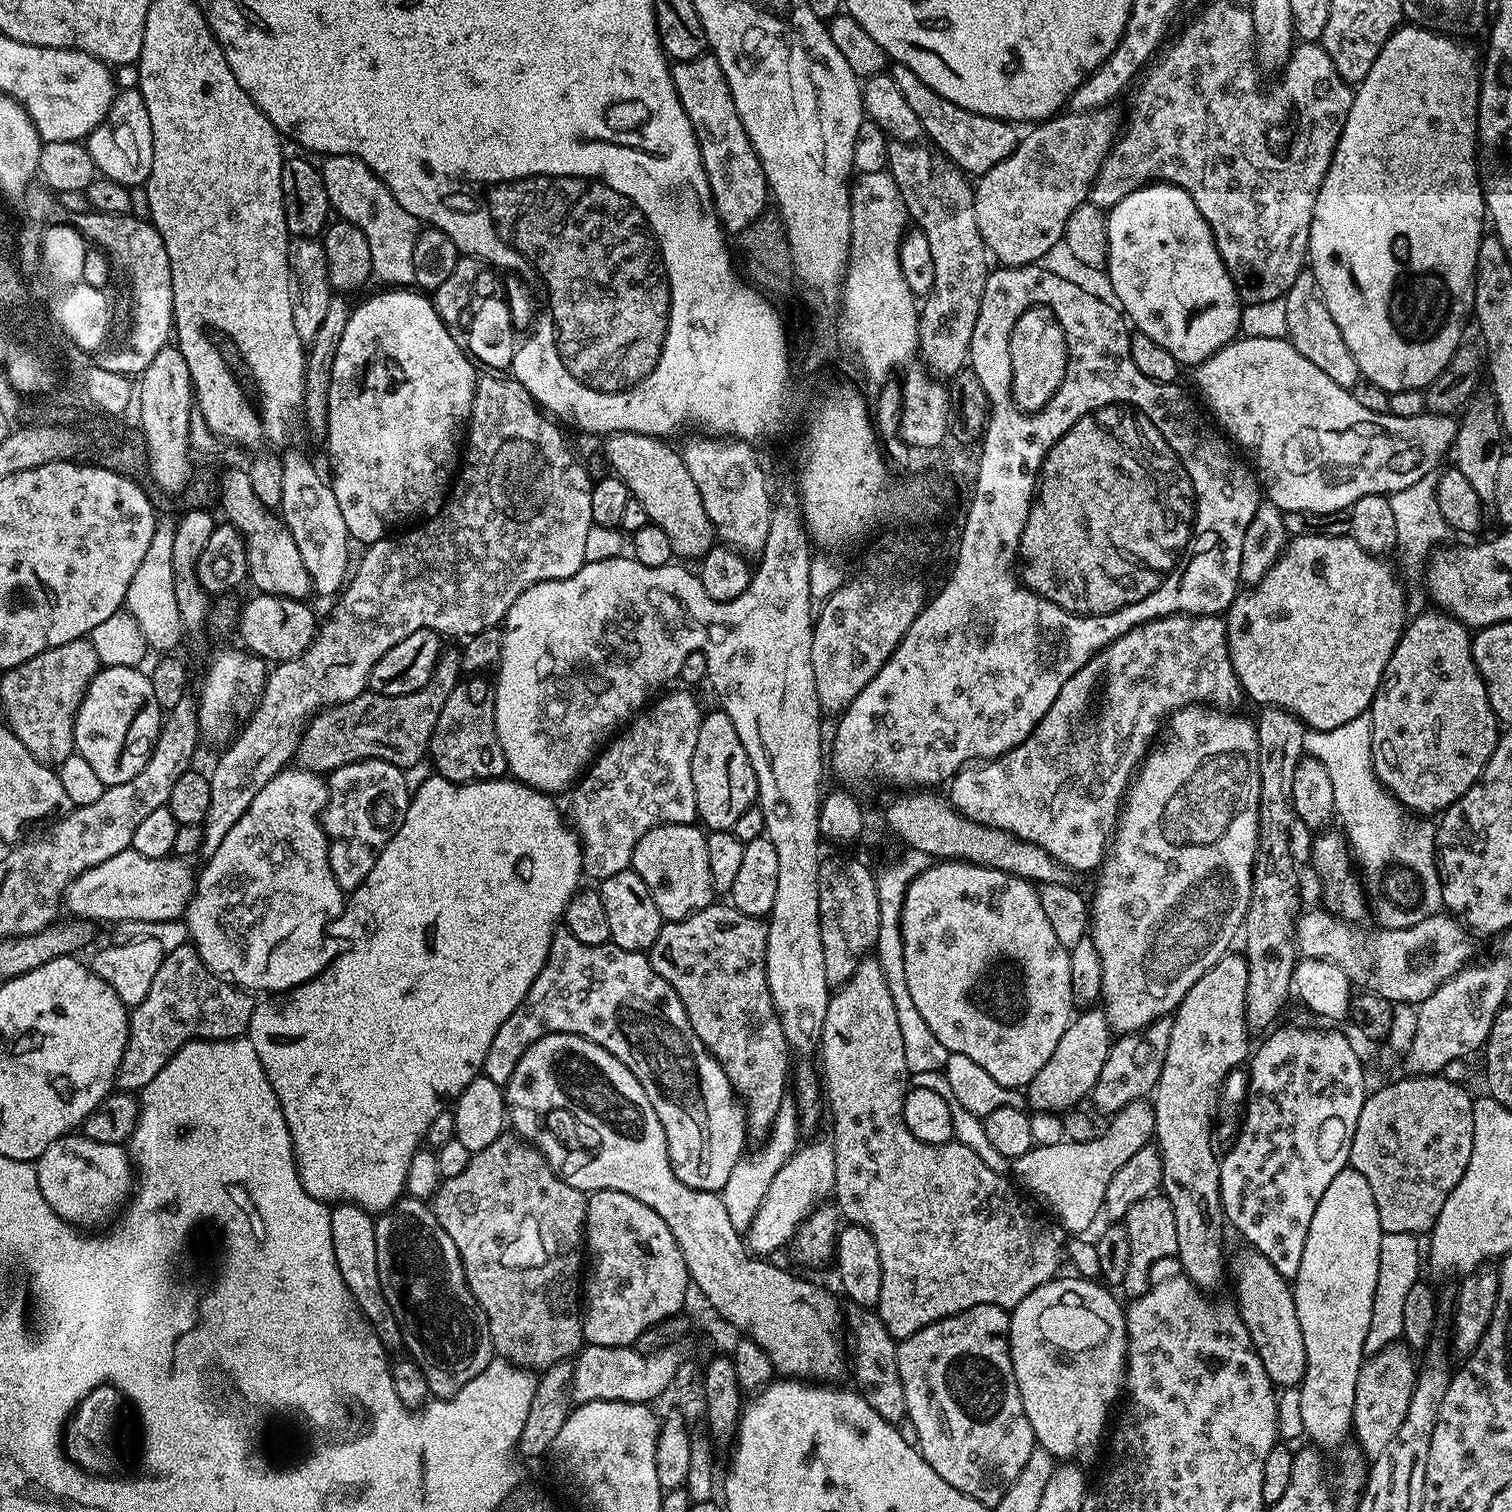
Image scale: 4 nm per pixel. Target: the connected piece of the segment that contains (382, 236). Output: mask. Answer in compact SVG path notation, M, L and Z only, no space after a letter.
M330 156L319 165L322 174L322 182L326 186L328 203L333 209L340 211L339 215L348 220L362 234L366 234L366 243L370 246L370 262L372 263L372 276L380 279L384 286L412 286L414 278L414 246L418 233L418 221L394 198L394 194L368 169L366 162L362 162L357 156Z

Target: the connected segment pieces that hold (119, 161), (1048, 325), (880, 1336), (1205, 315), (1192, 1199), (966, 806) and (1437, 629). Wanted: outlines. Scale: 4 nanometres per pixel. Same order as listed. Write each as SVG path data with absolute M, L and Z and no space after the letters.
M121 87L112 100L106 118L86 138L90 158L94 158L97 173L127 188L143 185L148 179L154 162L154 134L150 126L150 114L139 87Z
M1035 304L1014 322L1010 338L1010 362L1012 363L1012 400L1021 412L1040 411L1054 398L1062 386L1068 365L1068 347L1062 326L1051 308Z
M859 1306L849 1307L846 1312L846 1324L852 1327L852 1348L850 1344L850 1372L856 1375L855 1387L866 1402L882 1418L893 1422L903 1421L907 1417L906 1390L902 1390L902 1378L898 1374L898 1341L886 1330L875 1311Z
M1153 182L1144 185L1143 188L1134 190L1134 194L1128 194L1122 198L1122 202L1111 205L1107 209L1108 217L1108 262L1106 273L1108 280L1112 283L1112 292L1115 303L1122 309L1125 317L1134 325L1135 331L1146 334L1146 338L1154 338L1158 346L1163 346L1182 366L1195 366L1203 362L1206 358L1214 355L1218 349L1225 348L1230 341L1237 339L1240 332L1240 314L1242 311L1242 301L1239 292L1236 291L1236 284L1230 278L1226 266L1222 262L1222 254L1218 254L1218 246L1214 242L1214 234L1202 218L1198 206L1194 206L1194 198L1186 190L1182 190L1176 184L1166 184L1163 182Z
M1229 954L1223 956L1217 964L1210 966L1194 986L1182 998L1182 1002L1176 1008L1174 1015L1171 1017L1172 1029L1170 1030L1170 1050L1166 1050L1166 1062L1162 1062L1162 1074L1158 1074L1158 1082L1154 1091L1151 1093L1150 1100L1152 1113L1156 1130L1154 1133L1155 1143L1158 1145L1158 1151L1164 1162L1164 1182L1162 1185L1163 1195L1167 1196L1170 1206L1174 1206L1174 1222L1178 1226L1178 1250L1175 1259L1180 1260L1179 1271L1187 1276L1197 1289L1209 1290L1216 1288L1224 1280L1224 1228L1226 1229L1226 1217L1224 1207L1222 1206L1222 1194L1220 1193L1220 1160L1218 1152L1212 1149L1212 1115L1216 1112L1216 1107L1220 1104L1220 1087L1224 1084L1224 1079L1239 1066L1240 1063L1247 1061L1250 1056L1250 1047L1248 1048L1248 1035L1250 1029L1244 1020L1244 1011L1246 1010L1246 982L1248 981L1248 962L1240 954Z
M1177 614L1174 616L1160 616L1157 620L1148 620L1137 628L1131 628L1126 634L1122 634L1114 642L1110 642L1100 652L1096 652L1062 686L1058 698L1054 698L1054 706L1046 710L1042 722L1029 736L1018 746L1014 746L1004 756L996 756L992 760L985 760L975 766L965 766L952 777L947 785L946 792L952 801L952 807L958 809L966 818L970 818L979 824L985 824L998 830L1006 830L1026 842L1034 842L1034 846L1042 846L1046 854L1058 858L1065 866L1072 869L1073 873L1095 873L1104 863L1104 857L1110 848L1113 832L1116 831L1116 819L1120 816L1120 805L1124 802L1124 794L1128 791L1146 753L1153 747L1157 739L1156 731L1160 723L1167 721L1173 712L1179 708L1200 706L1207 702L1212 706L1232 706L1236 699L1241 699L1242 689L1234 672L1234 666L1228 653L1228 631L1224 629L1224 620L1219 615L1214 616L1190 616Z
M1431 611L1426 613L1425 616L1418 617L1416 621L1413 619L1405 627L1398 646L1386 666L1384 677L1378 686L1376 697L1372 699L1370 709L1372 718L1372 765L1376 771L1376 776L1380 779L1380 783L1400 801L1405 809L1411 810L1413 808L1414 811L1420 812L1416 814L1428 814L1424 812L1440 814L1451 804L1458 802L1458 798L1462 798L1462 794L1466 794L1466 790L1470 790L1470 786L1474 786L1474 782L1482 774L1486 762L1490 762L1490 754L1494 754L1496 742L1499 740L1501 733L1494 710L1490 706L1490 698L1486 694L1484 679L1472 657L1472 636L1469 629L1462 621L1455 620L1453 616L1449 616L1443 611Z

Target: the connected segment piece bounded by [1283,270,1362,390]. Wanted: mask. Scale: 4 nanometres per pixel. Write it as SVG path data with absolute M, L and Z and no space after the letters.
M1312 271L1300 272L1283 299L1286 302L1288 341L1298 350L1298 354L1302 354L1302 358L1310 358L1322 374L1327 374L1333 382L1338 382L1338 386L1350 390L1362 379L1358 362L1354 362L1354 354L1350 354L1346 342L1342 342L1342 330L1338 330L1334 318L1330 318L1330 310L1326 310L1326 302Z

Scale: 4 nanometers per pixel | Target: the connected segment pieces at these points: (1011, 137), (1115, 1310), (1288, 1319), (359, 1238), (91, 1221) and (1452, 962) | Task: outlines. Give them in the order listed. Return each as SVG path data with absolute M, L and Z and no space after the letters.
M893 63L890 68L890 75L894 86L898 86L898 94L906 98L906 103L910 105L910 110L918 118L922 126L924 136L943 155L947 156L961 172L965 174L979 174L998 166L1020 145L1021 133L1016 132L1017 125L1007 120L990 118L982 114L974 114L970 110L962 110L962 106L954 106L950 98L942 98L942 94L934 94L914 70L905 64Z
M1069 1274L1065 1280L1053 1278L1047 1280L1038 1290L1026 1294L1022 1302L1018 1302L1016 1308L1011 1309L1008 1321L1008 1345L1010 1346L1010 1358L1014 1366L1014 1378L1018 1382L1018 1394L1022 1398L1022 1410L1026 1410L1026 1418L1030 1422L1033 1434L1036 1435L1037 1445L1045 1448L1057 1461L1068 1462L1079 1454L1083 1448L1088 1448L1104 1432L1108 1424L1108 1411L1116 1399L1121 1399L1124 1388L1124 1374L1128 1359L1128 1322L1125 1309L1111 1296L1109 1289L1103 1283L1092 1278L1081 1278L1075 1274Z
M1247 1250L1236 1256L1236 1297L1234 1303L1240 1309L1246 1330L1250 1330L1250 1338L1256 1347L1258 1358L1262 1358L1262 1366L1277 1389L1295 1389L1304 1381L1306 1374L1306 1342L1302 1342L1302 1326L1298 1322L1298 1310L1294 1306L1292 1284L1267 1260L1261 1252Z
M337 1203L330 1211L330 1234L334 1242L334 1258L342 1274L342 1282L346 1282L348 1291L352 1293L359 1315L374 1329L385 1350L389 1353L401 1351L404 1348L404 1335L400 1324L394 1318L394 1310L390 1302L386 1302L386 1294L378 1278L378 1242L373 1213L359 1208L357 1204Z
M69 1134L50 1142L35 1165L38 1190L42 1190L50 1210L80 1230L95 1229L95 1224L107 1225L125 1207L134 1188L129 1149L123 1144L92 1141L83 1134Z
M1317 906L1313 912L1301 911L1296 922L1296 946L1299 955L1304 958L1334 962L1342 966L1342 970L1346 970L1348 979L1357 989L1380 995L1393 1002L1401 1000L1404 1004L1412 1004L1411 1006L1418 1006L1423 1000L1430 998L1430 994L1434 994L1434 990L1438 990L1442 982L1454 978L1454 974L1462 971L1473 959L1471 940L1473 937L1469 929L1451 914L1437 914L1405 928L1380 926L1377 927L1377 932L1367 932L1360 927L1364 926L1333 916L1331 912L1320 906Z

